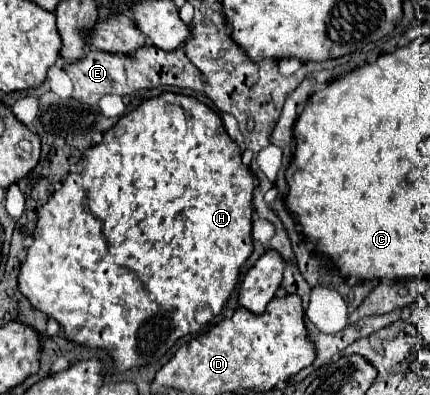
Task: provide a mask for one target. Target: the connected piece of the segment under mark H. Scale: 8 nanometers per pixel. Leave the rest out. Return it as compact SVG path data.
M162 93L144 101L138 109L120 117L120 121L104 133L102 143L84 151L82 159L76 163L76 169L64 179L62 187L52 193L46 205L40 207L38 223L34 229L34 243L28 247L26 259L20 265L20 293L30 301L32 309L56 319L64 329L66 339L92 349L106 349L114 359L114 369L120 373L158 361L180 337L200 331L202 325L194 319L198 309L208 307L214 315L220 315L224 303L238 283L240 267L252 253L252 193L256 177L248 167L242 165L240 157L240 149L228 137L220 117L198 99L176 93Z

